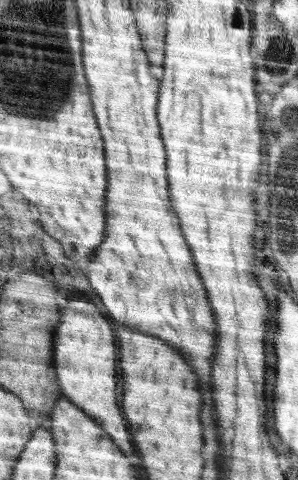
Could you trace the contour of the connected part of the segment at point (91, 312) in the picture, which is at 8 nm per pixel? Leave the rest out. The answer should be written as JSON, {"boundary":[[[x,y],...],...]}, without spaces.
{"boundary":[[[80,294],[78,297],[68,297],[66,300],[60,301],[62,328],[58,328],[58,336],[54,336],[54,368],[57,369],[58,384],[61,385],[62,395],[71,403],[76,404],[76,408],[82,409],[86,416],[96,421],[110,436],[114,436],[114,440],[118,440],[118,444],[122,444],[122,452],[126,452],[126,456],[128,456],[134,452],[134,446],[130,442],[126,422],[124,422],[120,406],[116,402],[116,388],[118,388],[118,384],[116,384],[116,344],[114,344],[116,338],[112,334],[112,326],[96,308],[96,302],[88,302],[88,300],[92,299],[84,298]]]}

